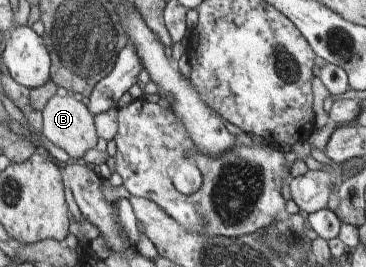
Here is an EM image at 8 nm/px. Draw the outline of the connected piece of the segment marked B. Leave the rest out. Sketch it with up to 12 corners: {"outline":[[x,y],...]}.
{"outline":[[56,94],[41,131],[76,161],[97,146],[91,109]]}

